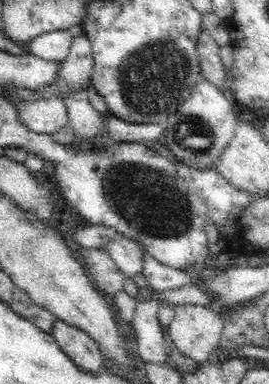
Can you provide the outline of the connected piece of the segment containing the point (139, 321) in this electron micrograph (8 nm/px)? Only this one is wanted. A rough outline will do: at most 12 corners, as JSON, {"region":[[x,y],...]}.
{"region":[[151,301],[136,303],[130,321],[144,362],[171,360]]}

